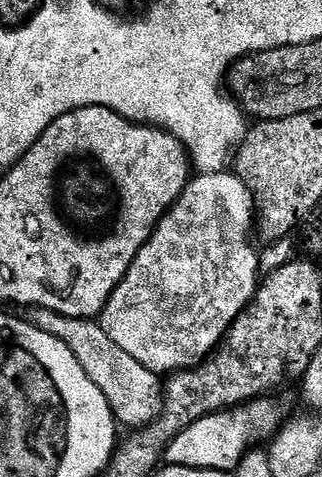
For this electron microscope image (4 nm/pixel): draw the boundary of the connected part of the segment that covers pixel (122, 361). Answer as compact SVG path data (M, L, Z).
M29 308L27 319L39 330L51 334L51 338L59 338L75 354L79 366L83 366L83 374L99 386L103 398L113 411L113 419L118 425L136 430L150 424L161 415L163 403L163 388L159 383L158 373L147 370L143 362L135 362L131 354L125 353L120 346L115 346L111 338L107 338L107 330L103 330L96 319L84 320L83 318L67 318L55 310L46 308Z

